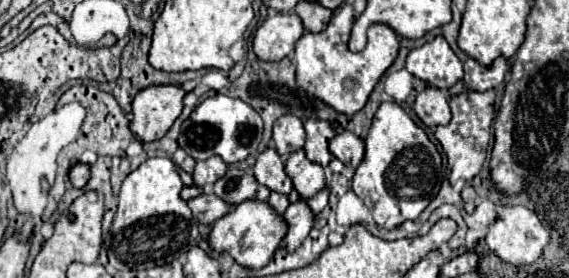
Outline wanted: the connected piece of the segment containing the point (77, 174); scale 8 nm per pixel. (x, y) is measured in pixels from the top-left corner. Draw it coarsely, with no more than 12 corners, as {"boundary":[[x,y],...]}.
{"boundary":[[76,164],[70,170],[74,188],[84,188],[90,166]]}

